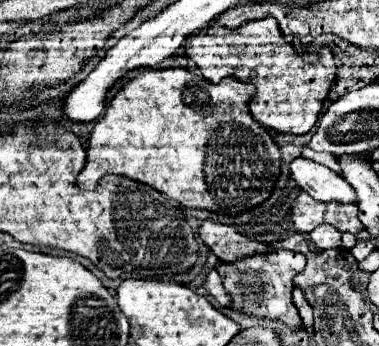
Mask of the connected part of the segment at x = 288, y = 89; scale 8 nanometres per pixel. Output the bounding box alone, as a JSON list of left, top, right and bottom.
[185,18,337,134]

